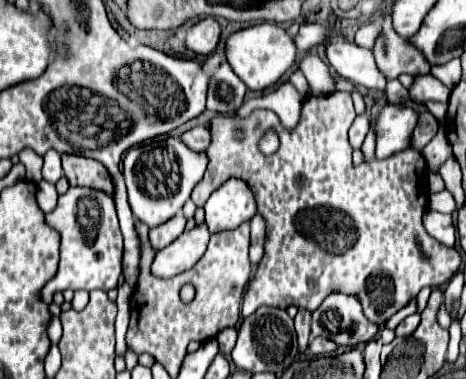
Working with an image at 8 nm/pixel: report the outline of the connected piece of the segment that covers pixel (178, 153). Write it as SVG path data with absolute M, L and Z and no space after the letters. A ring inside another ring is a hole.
M171 137L171 153L175 153L177 163L171 161L171 171L165 171L163 149L165 149L165 141L163 145L151 141L141 147L129 149L123 159L123 177L129 193L131 211L141 223L145 223L151 229L163 225L165 221L169 221L181 211L193 187L197 185L197 181L203 177L207 169L207 157L203 157L203 153L195 153L189 147L185 147L177 137Z

